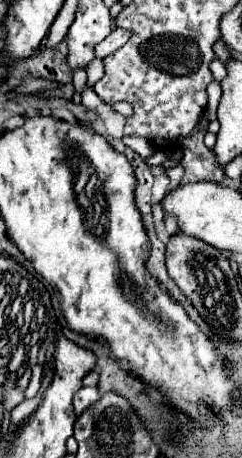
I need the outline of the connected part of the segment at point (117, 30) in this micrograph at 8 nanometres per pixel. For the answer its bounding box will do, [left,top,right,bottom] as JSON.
[96,19,130,59]

